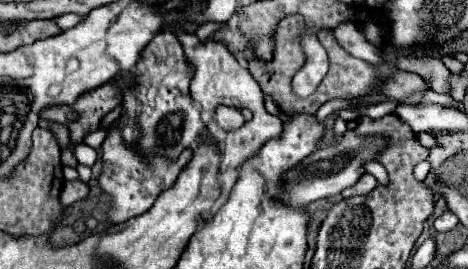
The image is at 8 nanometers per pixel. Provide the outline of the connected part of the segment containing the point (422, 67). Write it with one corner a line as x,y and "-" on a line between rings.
413,55
398,56
398,68
400,70
410,70
420,74
422,78
430,80
430,88
434,88
434,92
446,90
444,84
448,82
450,70
436,58
429,56
417,57

